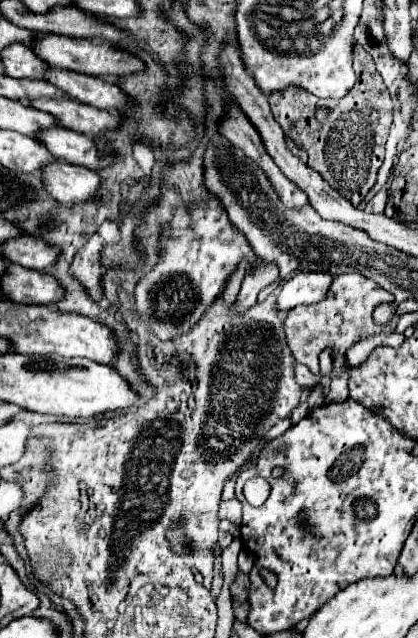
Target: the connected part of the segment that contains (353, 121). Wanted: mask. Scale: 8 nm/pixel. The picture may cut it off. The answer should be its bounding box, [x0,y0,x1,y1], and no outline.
[268,45,392,205]

